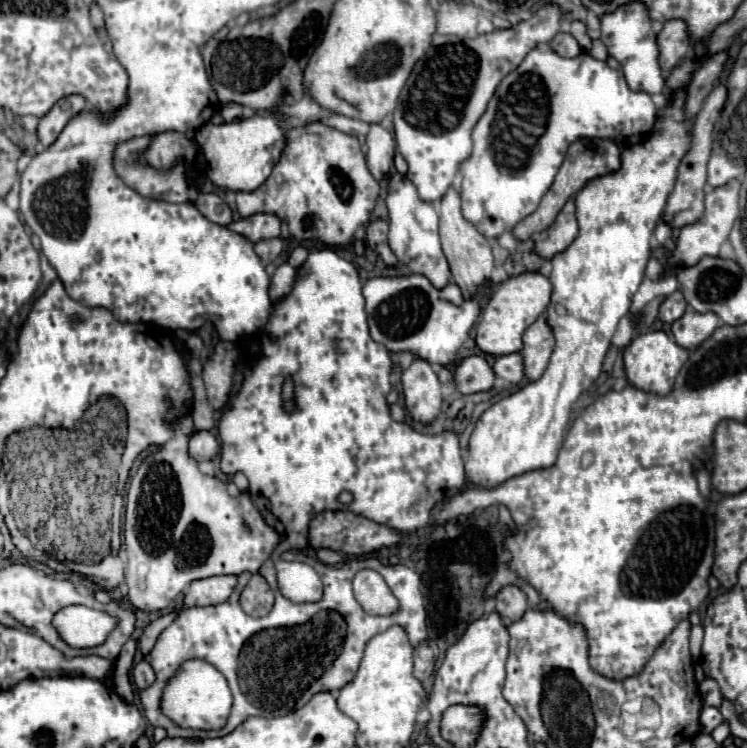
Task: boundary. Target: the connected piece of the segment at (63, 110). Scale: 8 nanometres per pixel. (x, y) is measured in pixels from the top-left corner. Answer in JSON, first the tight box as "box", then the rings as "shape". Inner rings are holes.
{"box":[38,96,86,146],"shape":[[[66,96],[62,100],[58,100],[52,110],[40,118],[38,124],[38,140],[44,146],[50,146],[58,134],[64,130],[64,126],[70,122],[70,118],[74,118],[76,114],[86,110],[86,100],[82,96]]]}

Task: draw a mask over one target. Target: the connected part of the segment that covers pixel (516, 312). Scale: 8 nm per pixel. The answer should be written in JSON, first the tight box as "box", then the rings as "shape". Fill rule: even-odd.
{"box":[474,272,552,356],"shape":[[[524,272],[524,274],[518,274],[518,276],[504,280],[490,294],[488,304],[482,310],[478,330],[476,330],[476,338],[474,338],[476,346],[484,354],[492,354],[492,356],[520,352],[522,332],[548,308],[550,292],[552,292],[550,280],[542,274],[538,274],[538,272]]]}

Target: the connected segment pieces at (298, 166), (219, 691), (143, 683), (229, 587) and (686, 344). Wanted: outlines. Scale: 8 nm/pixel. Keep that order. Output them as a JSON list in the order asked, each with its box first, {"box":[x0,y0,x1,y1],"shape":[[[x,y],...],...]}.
[{"box":[236,122,380,246],"shape":[[[308,122],[304,126],[288,130],[288,144],[284,148],[282,160],[258,190],[236,192],[236,208],[242,218],[256,212],[276,214],[282,220],[282,238],[296,238],[298,242],[320,238],[328,246],[340,246],[352,240],[358,226],[368,224],[378,192],[380,186],[366,168],[358,138],[352,138],[350,134],[344,134],[322,122]]]},{"box":[160,660,234,730],"shape":[[[186,660],[166,682],[160,708],[162,714],[170,716],[170,720],[174,720],[174,724],[178,724],[180,728],[220,730],[230,716],[232,700],[234,698],[226,684],[226,678],[222,676],[222,672],[218,672],[218,668],[214,668],[206,660]]]},{"box":[132,660,154,690],"shape":[[[140,660],[140,662],[134,666],[132,674],[134,674],[134,682],[136,682],[136,686],[138,686],[140,690],[142,690],[142,688],[148,688],[148,686],[154,682],[154,670],[152,670],[150,664],[146,664],[144,660]]]},{"box":[182,576,236,608],"shape":[[[210,576],[206,580],[194,580],[194,584],[188,586],[182,608],[210,606],[224,602],[232,594],[234,586],[236,586],[236,576]]]},{"box":[672,312,718,350],"shape":[[[686,312],[680,320],[672,324],[672,334],[678,346],[694,350],[706,340],[706,336],[712,336],[714,328],[718,328],[718,316],[714,312]]]}]

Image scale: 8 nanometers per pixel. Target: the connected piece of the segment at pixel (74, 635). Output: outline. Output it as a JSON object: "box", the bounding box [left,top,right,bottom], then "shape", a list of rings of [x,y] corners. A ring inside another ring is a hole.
{"box":[52,604,118,648],"shape":[[[74,604],[54,614],[52,626],[70,648],[94,648],[118,626],[118,618],[102,610]]]}

